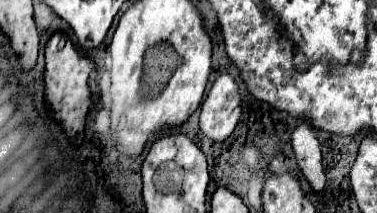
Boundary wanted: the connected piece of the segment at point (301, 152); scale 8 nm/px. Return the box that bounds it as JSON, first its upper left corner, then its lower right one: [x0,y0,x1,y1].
[293,124,325,192]

